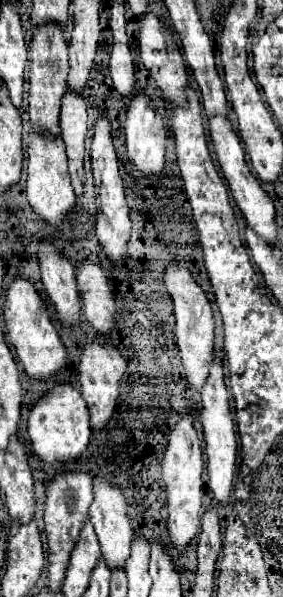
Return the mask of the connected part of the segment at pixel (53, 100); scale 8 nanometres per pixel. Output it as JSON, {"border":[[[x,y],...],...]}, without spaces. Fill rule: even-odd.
{"border":[[[41,25],[41,29],[35,29],[29,47],[29,117],[33,129],[49,131],[51,135],[59,133],[59,109],[67,89],[67,73],[69,55],[65,31],[59,25]]]}

